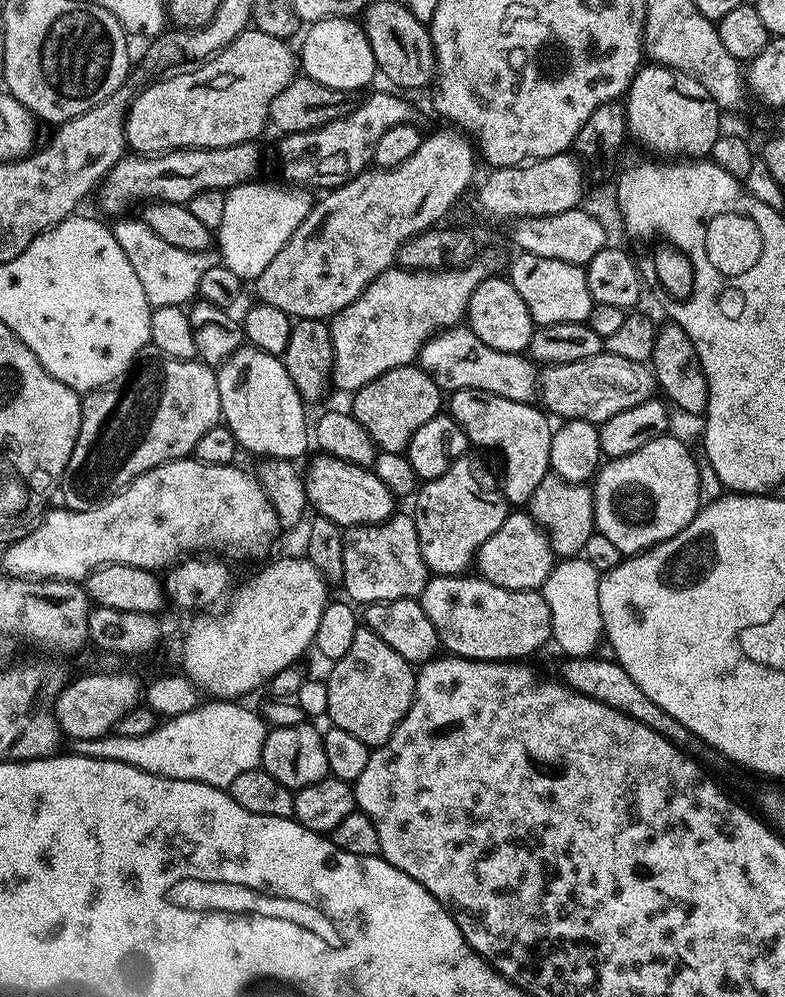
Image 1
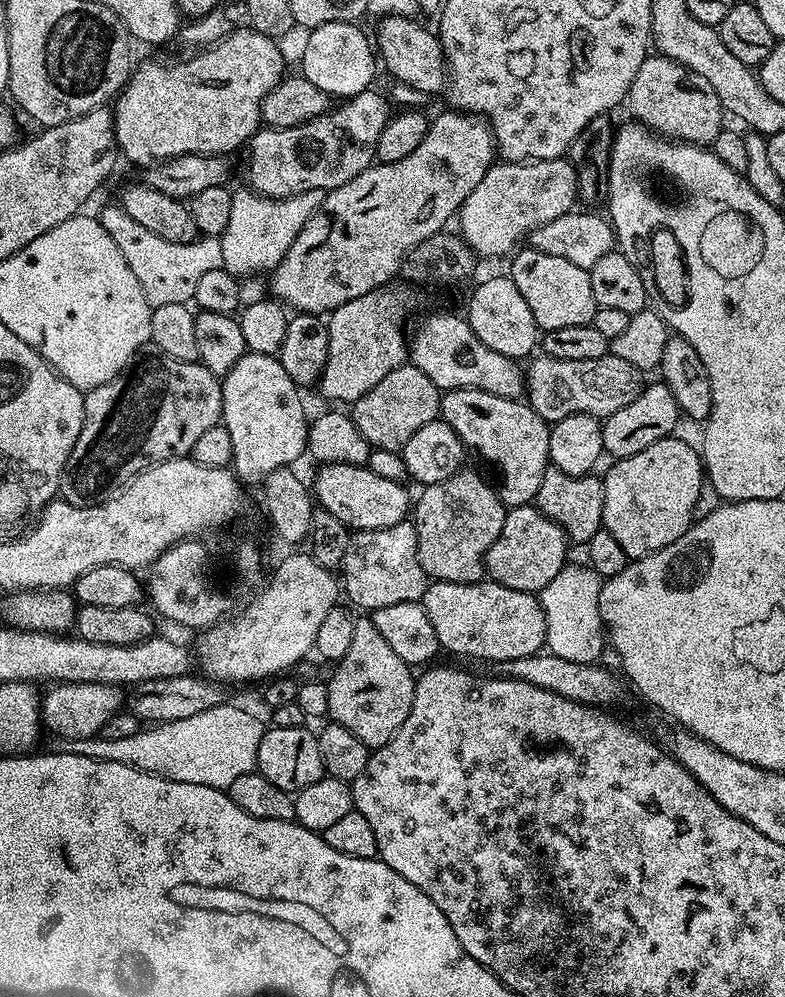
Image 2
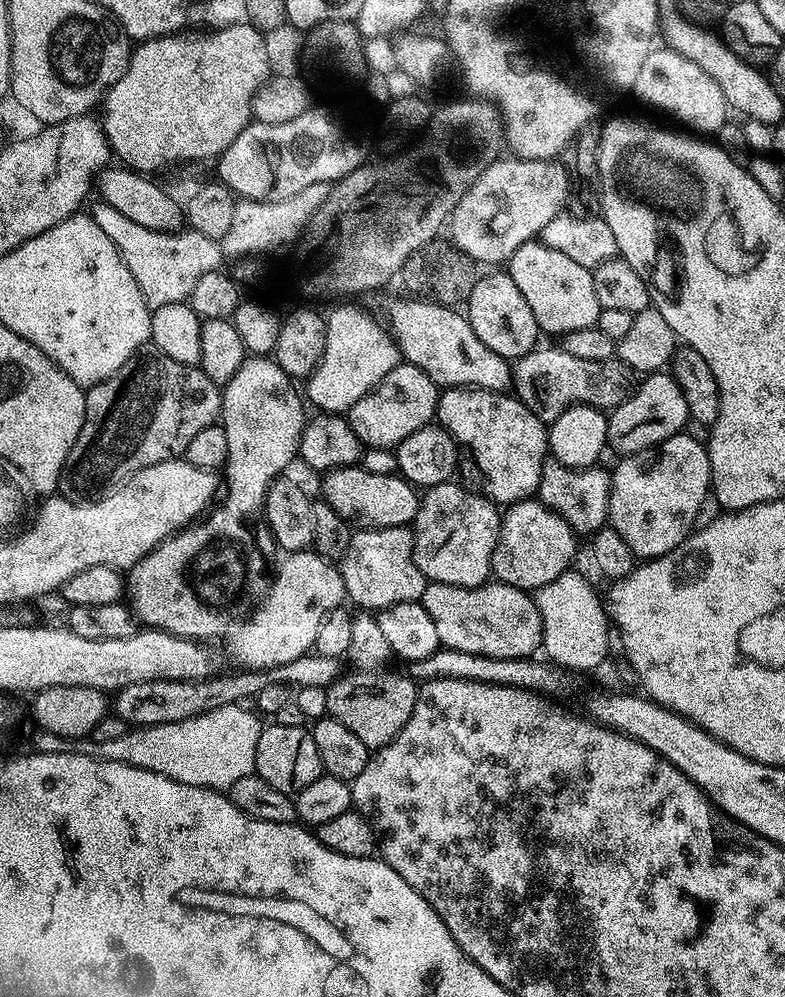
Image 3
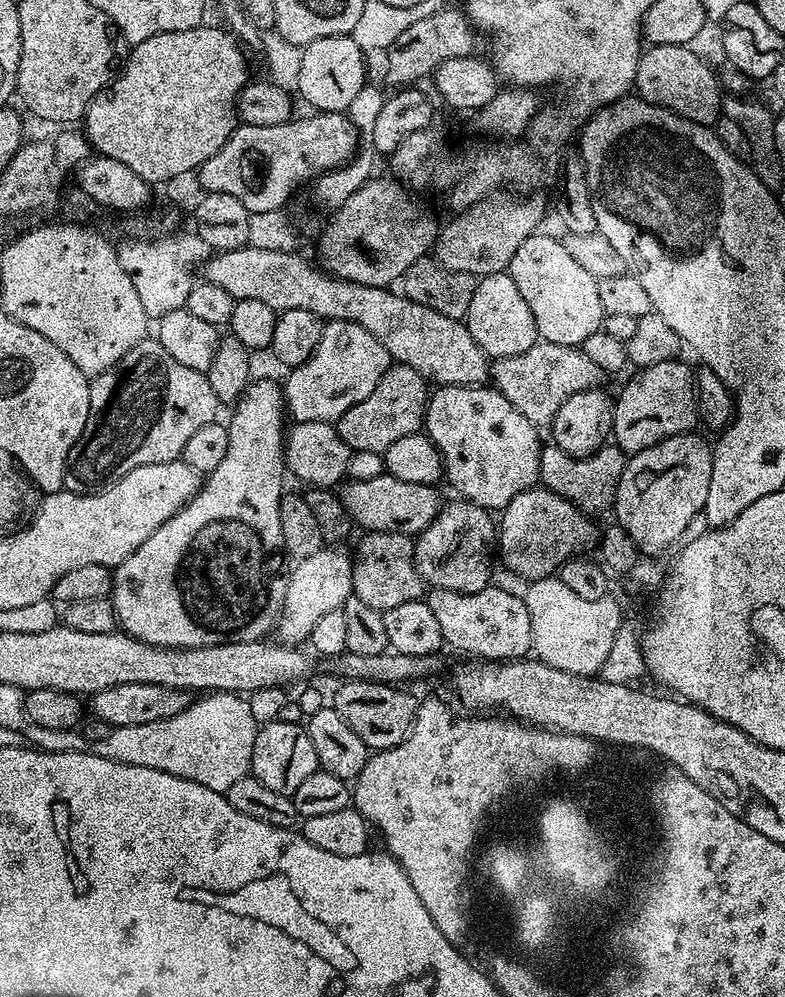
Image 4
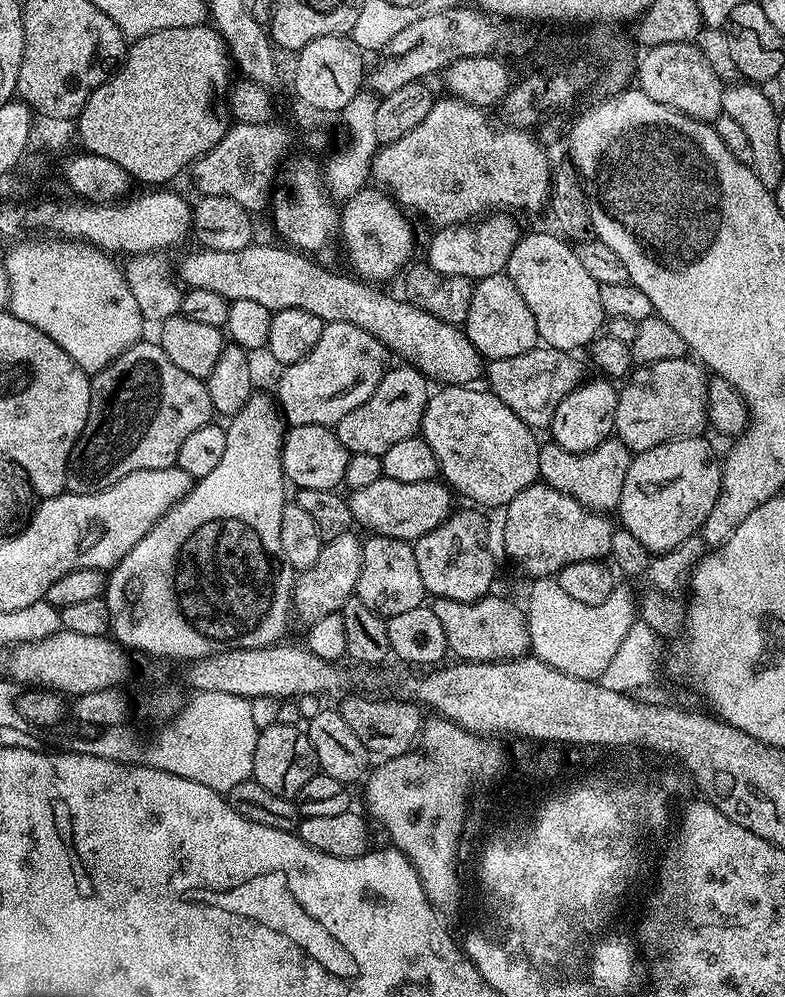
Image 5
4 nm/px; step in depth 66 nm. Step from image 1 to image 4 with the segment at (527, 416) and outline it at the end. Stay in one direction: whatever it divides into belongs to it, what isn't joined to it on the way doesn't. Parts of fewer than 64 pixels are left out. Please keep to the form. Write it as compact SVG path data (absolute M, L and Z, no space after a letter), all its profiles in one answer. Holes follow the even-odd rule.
M445 384L437 387L428 398L428 409L424 415L423 431L432 439L434 446L438 446L440 457L444 459L444 476L446 480L449 480L460 491L457 493L463 499L469 500L472 504L477 504L480 508L503 510L511 500L518 498L518 494L522 494L528 488L537 487L540 478L540 449L542 447L542 439L540 440L539 434L536 433L539 432L537 425L532 424L530 418L518 414L518 410L514 410L514 406L510 406L510 402L506 402L504 395L497 392L495 387L473 386L470 384Z

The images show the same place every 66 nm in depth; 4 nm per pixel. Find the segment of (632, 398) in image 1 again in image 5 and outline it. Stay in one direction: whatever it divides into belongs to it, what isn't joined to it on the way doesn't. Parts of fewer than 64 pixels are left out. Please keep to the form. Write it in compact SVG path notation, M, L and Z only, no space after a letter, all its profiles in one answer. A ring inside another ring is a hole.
M537 346L526 354L518 354L518 358L498 358L488 360L486 364L487 387L522 422L526 422L533 430L551 429L554 410L558 410L558 402L566 398L581 383L580 364L571 352L563 352L557 348Z

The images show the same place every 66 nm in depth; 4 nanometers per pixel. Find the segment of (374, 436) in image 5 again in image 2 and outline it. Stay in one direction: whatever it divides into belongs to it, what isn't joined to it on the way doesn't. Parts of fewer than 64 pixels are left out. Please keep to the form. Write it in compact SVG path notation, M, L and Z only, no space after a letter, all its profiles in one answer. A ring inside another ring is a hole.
M405 362L401 368L390 370L378 386L366 390L362 398L351 401L350 415L362 438L366 438L373 449L400 452L416 431L438 419L441 395L441 389L436 388L434 382L422 374L422 370Z

